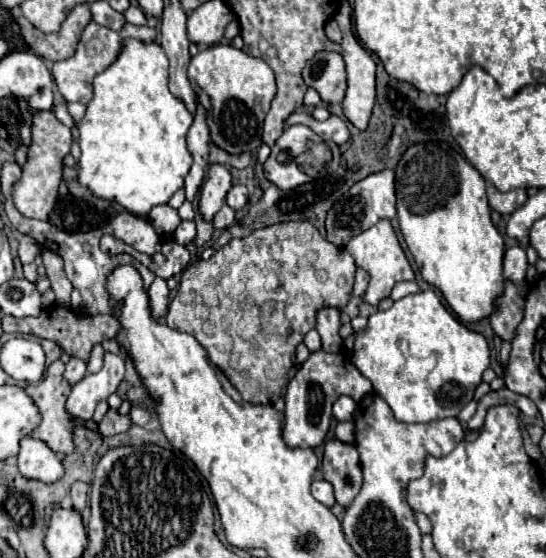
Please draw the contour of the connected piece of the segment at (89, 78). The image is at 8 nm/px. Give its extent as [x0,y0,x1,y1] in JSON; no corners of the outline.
[53,22,153,104]

